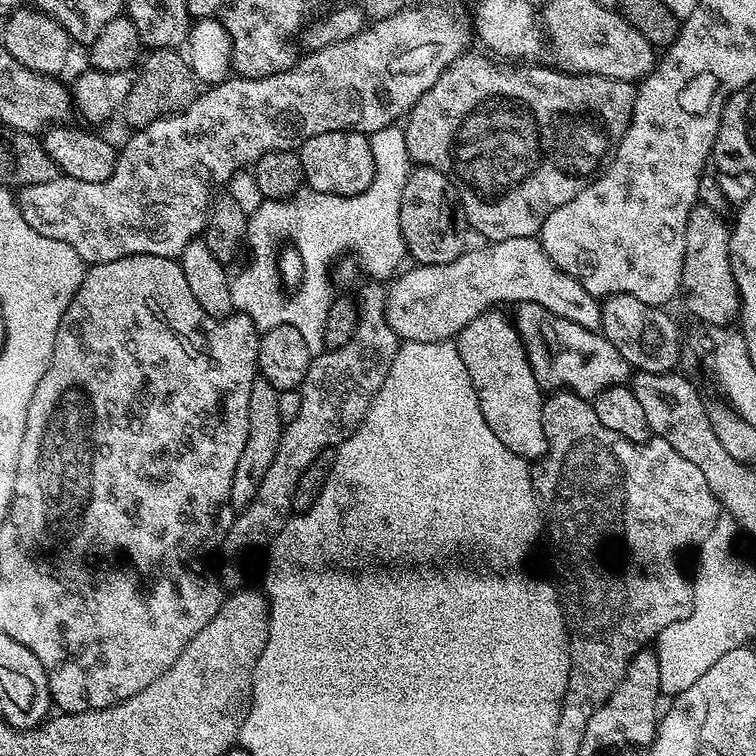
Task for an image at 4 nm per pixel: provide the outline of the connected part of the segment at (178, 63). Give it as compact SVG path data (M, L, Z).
M151 49L139 65L134 86L131 86L122 107L122 115L124 114L124 120L130 126L129 129L139 130L145 128L156 120L173 116L174 113L190 106L190 102L194 102L198 95L195 75L197 76L197 73L192 65L177 49Z

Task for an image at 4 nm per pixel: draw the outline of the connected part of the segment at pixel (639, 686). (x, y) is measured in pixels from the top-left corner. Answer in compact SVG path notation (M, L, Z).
M641 650L634 654L632 661L626 666L626 674L618 682L618 686L594 714L586 722L586 734L582 734L582 746L591 748L616 748L619 744L647 745L656 736L658 711L656 703L662 700L659 686L658 658L655 651Z

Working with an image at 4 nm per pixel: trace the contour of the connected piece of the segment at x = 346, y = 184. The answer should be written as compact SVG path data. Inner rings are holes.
M363 132L314 134L298 149L304 184L327 196L357 196L376 183L376 153L371 139Z

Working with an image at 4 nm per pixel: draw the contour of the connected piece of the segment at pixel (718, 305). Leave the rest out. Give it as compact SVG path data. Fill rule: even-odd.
M697 202L686 222L686 250L682 262L680 292L684 304L708 326L728 326L740 315L740 295L730 262L732 233L723 215L710 206Z

